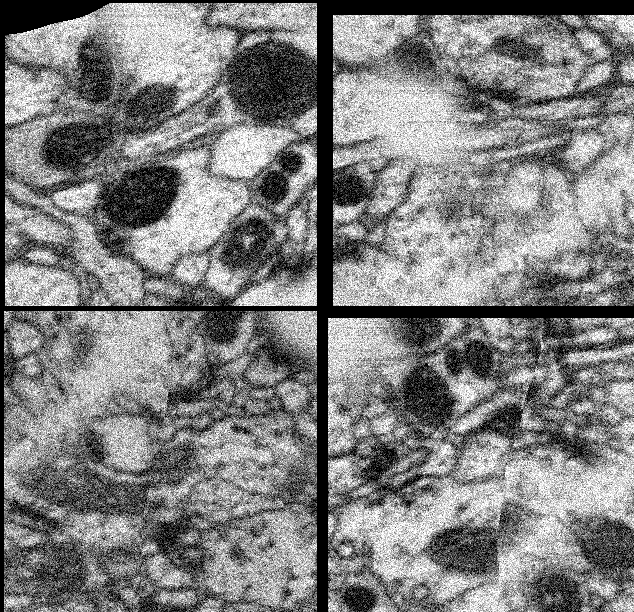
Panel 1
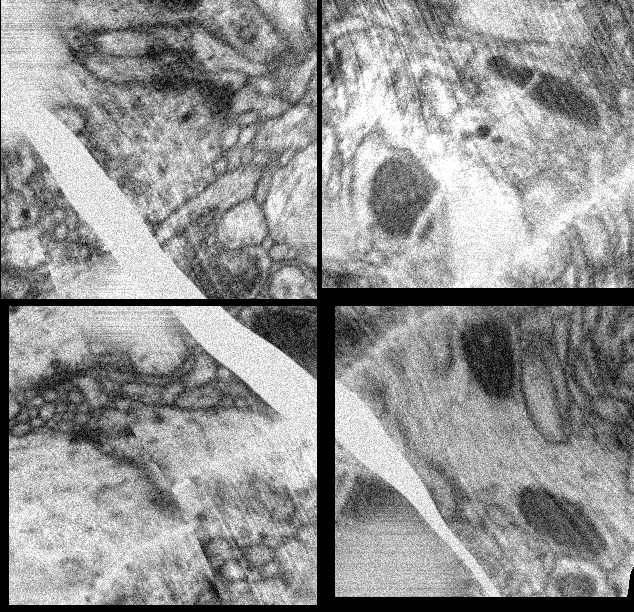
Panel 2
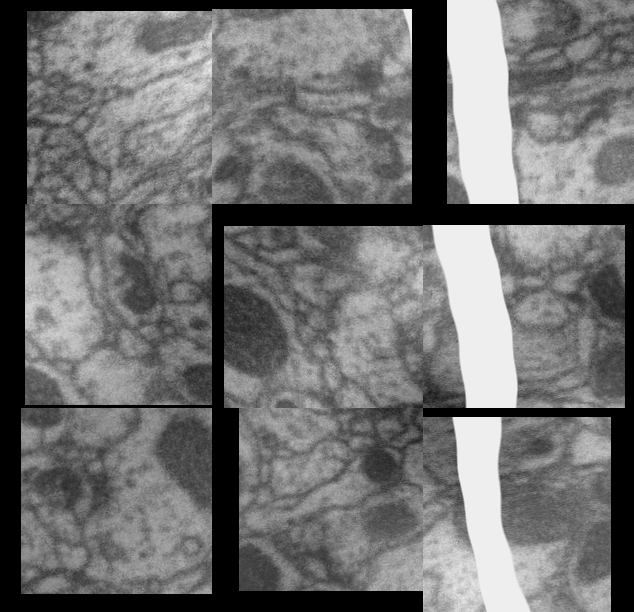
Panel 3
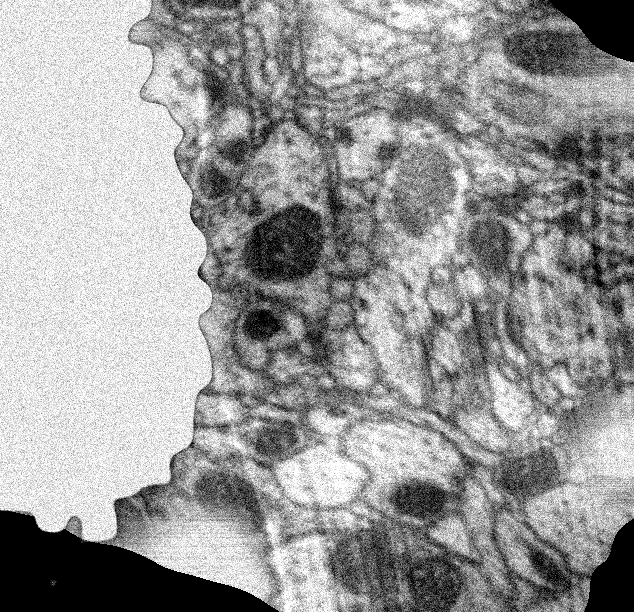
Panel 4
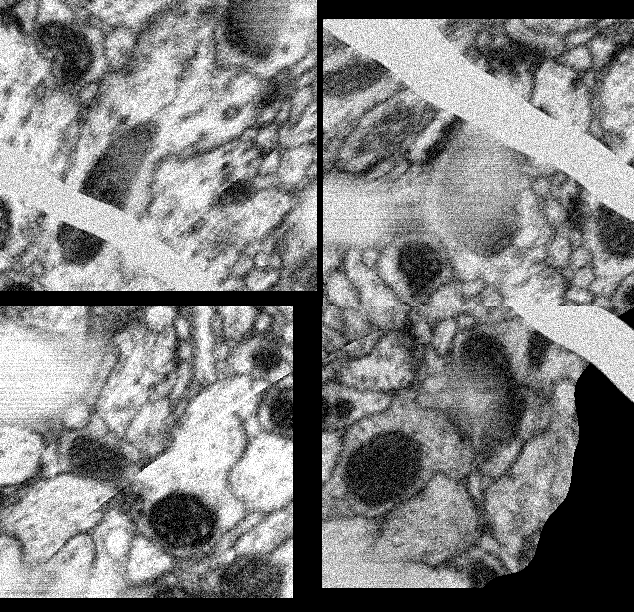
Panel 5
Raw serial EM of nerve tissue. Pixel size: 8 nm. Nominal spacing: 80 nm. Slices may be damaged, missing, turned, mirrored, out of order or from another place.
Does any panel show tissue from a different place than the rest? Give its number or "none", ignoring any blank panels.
2

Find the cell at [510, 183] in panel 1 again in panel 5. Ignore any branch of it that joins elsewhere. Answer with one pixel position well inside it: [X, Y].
[340, 291]

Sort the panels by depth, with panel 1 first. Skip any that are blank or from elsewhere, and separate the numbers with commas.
1, 5, 4, 3

